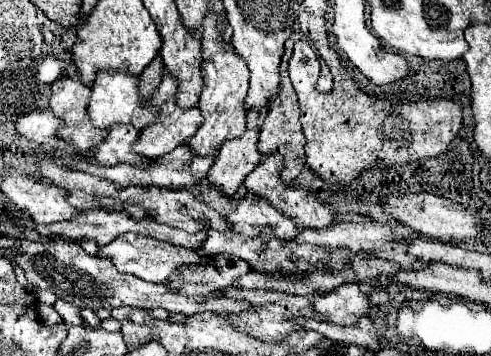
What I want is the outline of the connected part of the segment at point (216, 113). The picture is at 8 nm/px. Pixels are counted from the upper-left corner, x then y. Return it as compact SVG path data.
M205 16L203 32L201 32L201 48L203 48L203 62L201 62L201 74L203 74L203 92L199 96L197 108L201 110L203 124L197 128L197 132L187 140L187 146L197 156L209 156L215 150L221 148L223 142L233 140L245 132L245 108L243 98L247 94L249 86L249 70L241 56L235 54L233 46L227 40L219 40L219 32L215 26L217 18Z

